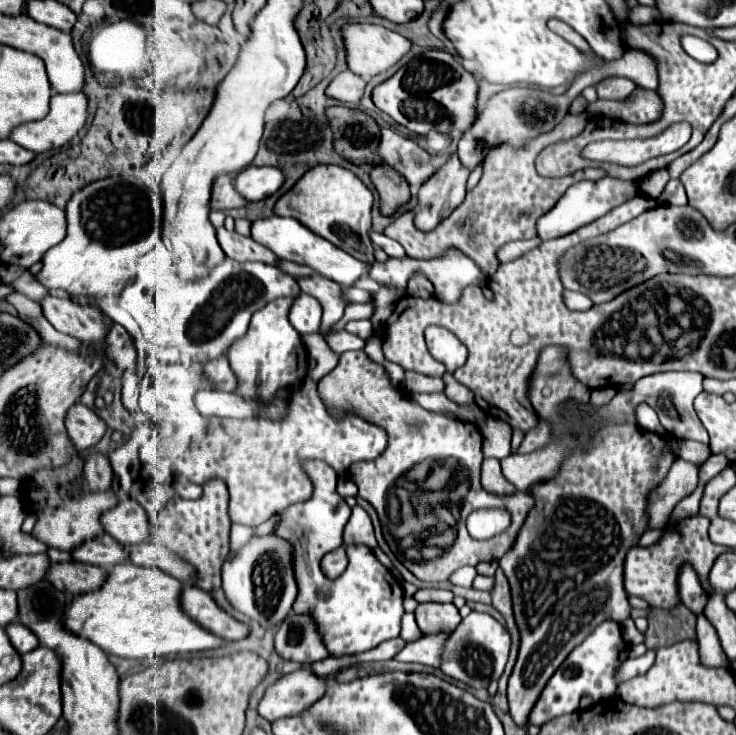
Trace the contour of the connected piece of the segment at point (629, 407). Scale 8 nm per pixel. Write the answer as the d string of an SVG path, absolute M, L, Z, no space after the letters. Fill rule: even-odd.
M665 371L665 373L653 373L649 377L641 377L633 389L629 391L617 391L617 395L611 399L611 403L607 405L609 411L613 411L613 415L629 415L629 411L633 411L633 407L637 407L637 403L649 403L659 419L661 425L675 435L677 439L695 439L701 443L709 443L709 435L707 429L703 429L703 423L699 421L695 409L693 409L693 399L703 391L701 387L703 375L701 373L691 373L691 371Z

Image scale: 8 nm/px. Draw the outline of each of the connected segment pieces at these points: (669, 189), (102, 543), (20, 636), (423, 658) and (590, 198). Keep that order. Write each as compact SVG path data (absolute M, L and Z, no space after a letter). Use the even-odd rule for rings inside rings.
M669 185L663 189L663 193L655 199L657 205L687 205L687 195L683 185Z
M103 533L103 535L97 535L85 543L81 543L79 547L75 547L71 551L71 557L75 561L81 561L81 563L91 563L91 565L99 565L99 567L113 567L117 563L125 563L127 561L127 555L125 555L125 549L121 543L117 543L111 535Z
M9 625L5 631L9 635L11 645L15 647L15 651L19 655L25 655L25 653L29 653L29 651L39 647L39 639L25 625Z
M439 633L439 635L427 635L419 641L407 643L405 649L401 653L397 653L397 661L407 661L407 663L423 663L423 665L431 665L431 667L439 667L441 663L441 647L445 643L447 635Z
M603 177L595 183L593 181L577 181L565 191L565 195L557 201L557 205L537 221L539 237L547 241L547 239L557 239L557 237L569 235L569 233L577 231L579 227L589 225L595 219L603 217L607 211L625 203L627 199L633 199L637 193L639 193L639 189L633 181L623 181L617 177Z

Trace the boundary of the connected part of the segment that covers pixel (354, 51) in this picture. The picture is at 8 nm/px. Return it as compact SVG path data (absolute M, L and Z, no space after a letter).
M345 23L341 27L341 37L343 37L343 47L347 55L347 67L355 75L369 79L373 75L379 75L387 71L391 65L395 65L409 49L411 41L405 39L399 33L393 33L381 25L369 25L369 23Z

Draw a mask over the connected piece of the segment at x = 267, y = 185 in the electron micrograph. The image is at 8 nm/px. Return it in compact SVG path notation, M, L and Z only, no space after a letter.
M247 167L235 177L235 189L239 195L243 195L247 201L261 201L269 195L273 195L281 187L281 171L277 167Z

